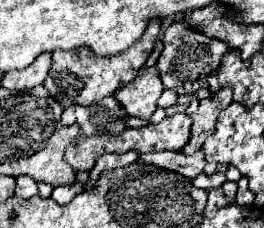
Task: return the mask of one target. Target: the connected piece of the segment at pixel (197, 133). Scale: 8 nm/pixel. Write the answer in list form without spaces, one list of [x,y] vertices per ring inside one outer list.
[[[221,89],[219,93],[211,95],[209,99],[193,99],[187,107],[187,115],[193,119],[191,125],[191,139],[187,143],[187,147],[183,149],[183,153],[191,155],[195,151],[199,151],[199,147],[203,145],[203,141],[207,139],[207,135],[211,135],[215,131],[215,121],[219,117],[219,113],[231,103],[231,89]]]

